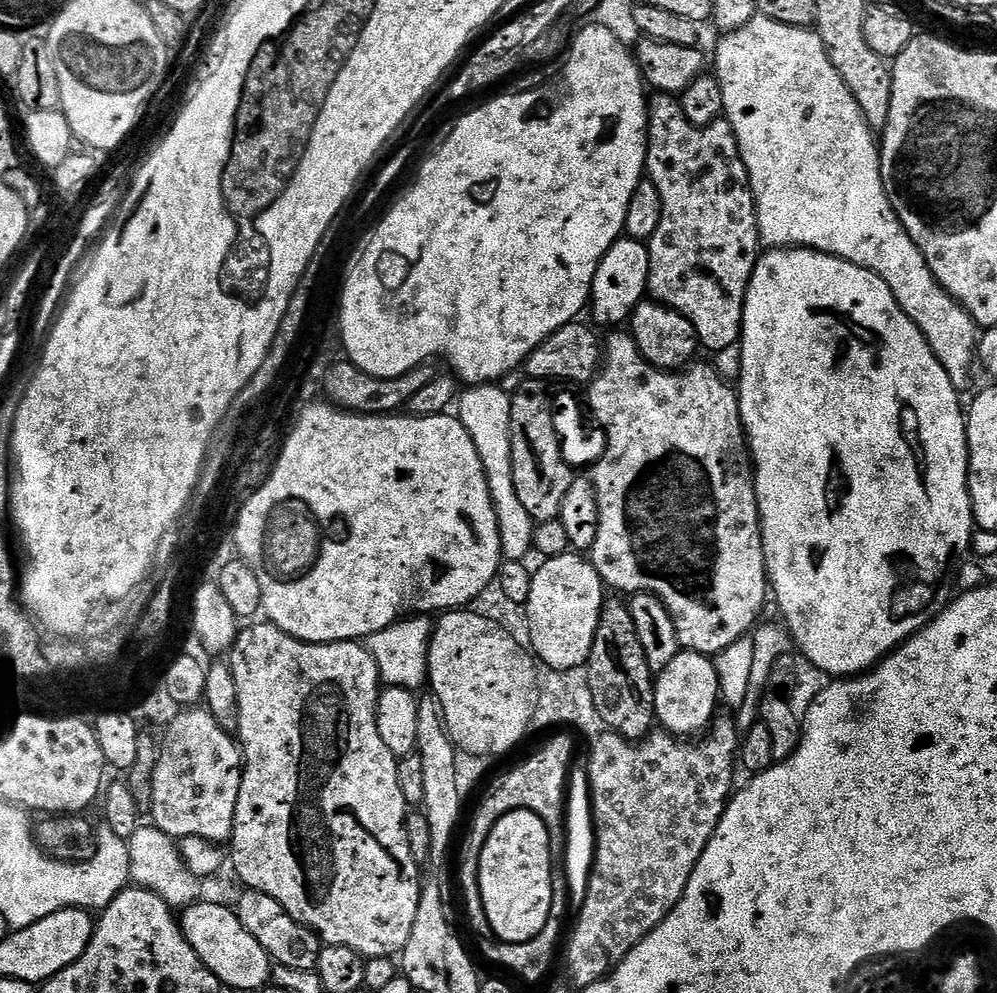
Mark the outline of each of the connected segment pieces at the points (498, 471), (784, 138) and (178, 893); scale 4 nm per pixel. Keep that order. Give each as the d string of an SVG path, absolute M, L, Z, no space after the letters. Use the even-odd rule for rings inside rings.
M496 384L471 385L464 391L466 391L464 394L462 392L459 395L456 414L466 426L467 432L474 440L479 457L482 458L484 472L487 474L487 484L490 486L494 510L498 518L500 551L504 560L527 561L528 552L533 551L534 521L530 518L530 514L526 514L526 506L522 506L522 501L518 499L514 488L512 436L509 434L511 395L504 393Z
M758 14L753 20L746 22L746 26L721 35L719 38L721 40L716 44L716 60L714 56L714 68L716 64L714 75L722 86L724 116L732 124L736 141L740 147L740 157L748 171L748 184L752 188L752 197L756 199L756 221L760 227L761 241L769 249L789 246L812 248L815 252L825 252L827 256L836 256L840 260L850 262L854 266L862 266L866 270L878 274L878 278L882 278L882 282L886 282L886 286L890 286L898 306L902 306L902 310L916 323L918 330L922 330L930 350L934 350L934 358L938 358L938 362L942 362L946 374L950 374L950 382L957 390L964 390L964 387L972 380L972 364L974 368L977 363L978 329L976 323L970 318L968 311L936 281L926 258L922 258L922 254L906 234L900 221L900 215L897 214L896 208L892 204L892 196L890 191L888 192L889 185L880 173L880 148L877 137L876 140L872 137L875 136L874 130L866 122L858 102L854 102L854 94L850 94L850 90L846 86L846 82L842 82L838 70L834 70L819 32L811 27L799 28L797 25L784 25L782 22L772 21L770 18Z
M139 826L130 840L127 841L131 883L158 894L173 910L183 910L192 904L199 903L204 896L204 893L202 893L203 883L188 869L173 837L166 835L165 832L158 831L154 826L145 828Z

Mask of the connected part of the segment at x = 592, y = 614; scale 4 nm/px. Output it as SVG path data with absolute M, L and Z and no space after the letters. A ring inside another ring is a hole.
M580 554L553 556L532 573L528 611L528 640L535 659L554 671L568 671L587 665L598 630L600 612L606 605L606 585L596 567Z

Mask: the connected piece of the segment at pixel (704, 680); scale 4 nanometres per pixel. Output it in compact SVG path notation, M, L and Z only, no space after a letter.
M682 650L676 655L674 662L666 666L666 670L659 672L654 683L655 719L663 731L677 738L692 738L711 725L717 715L716 703L719 705L722 699L716 666L709 657L700 652Z

